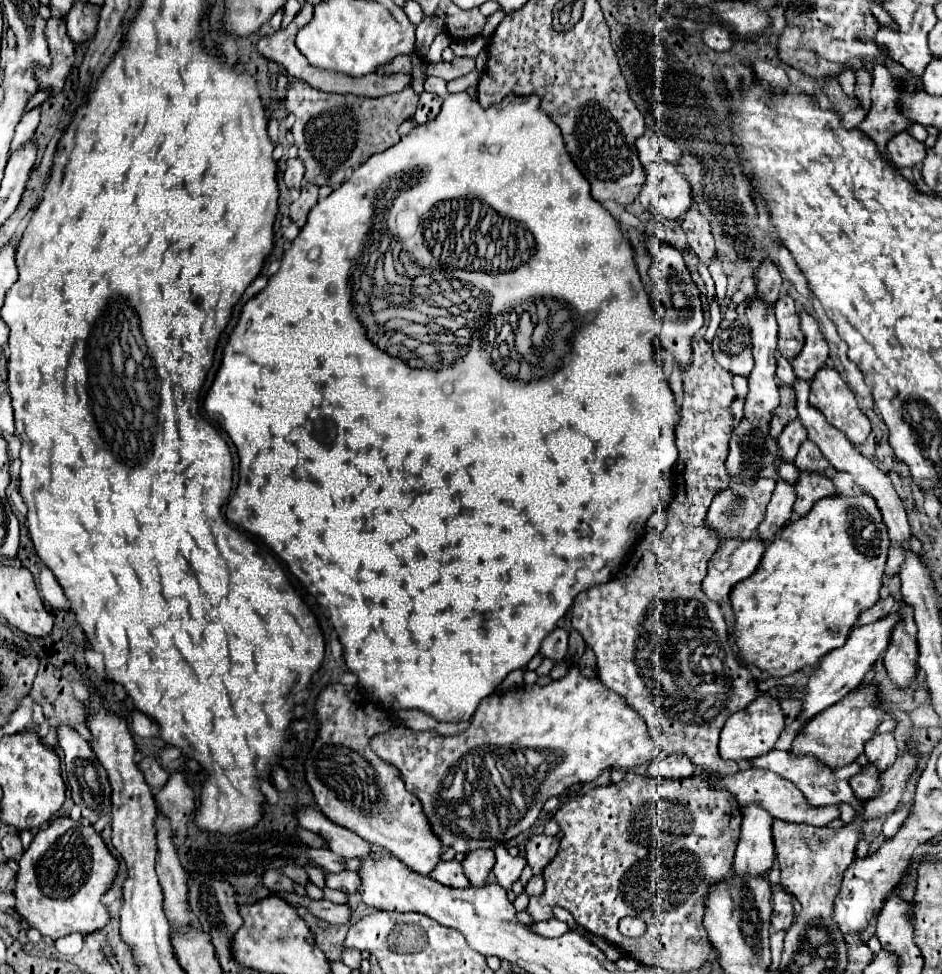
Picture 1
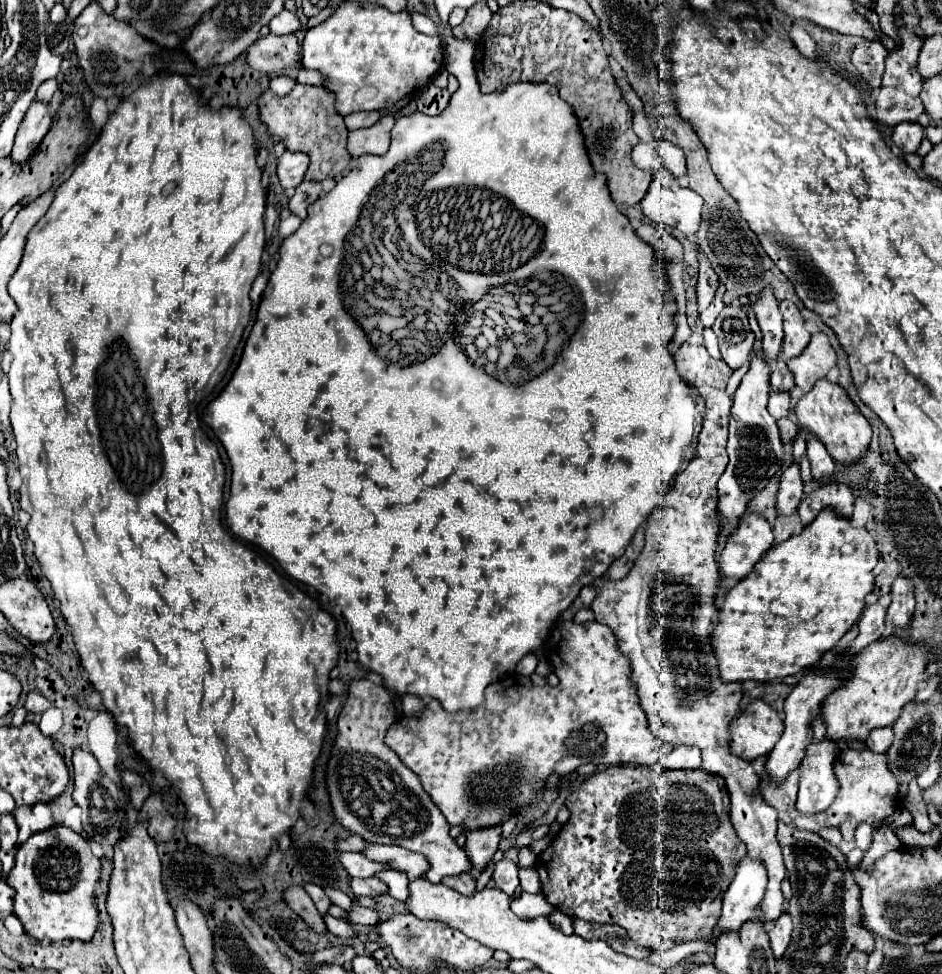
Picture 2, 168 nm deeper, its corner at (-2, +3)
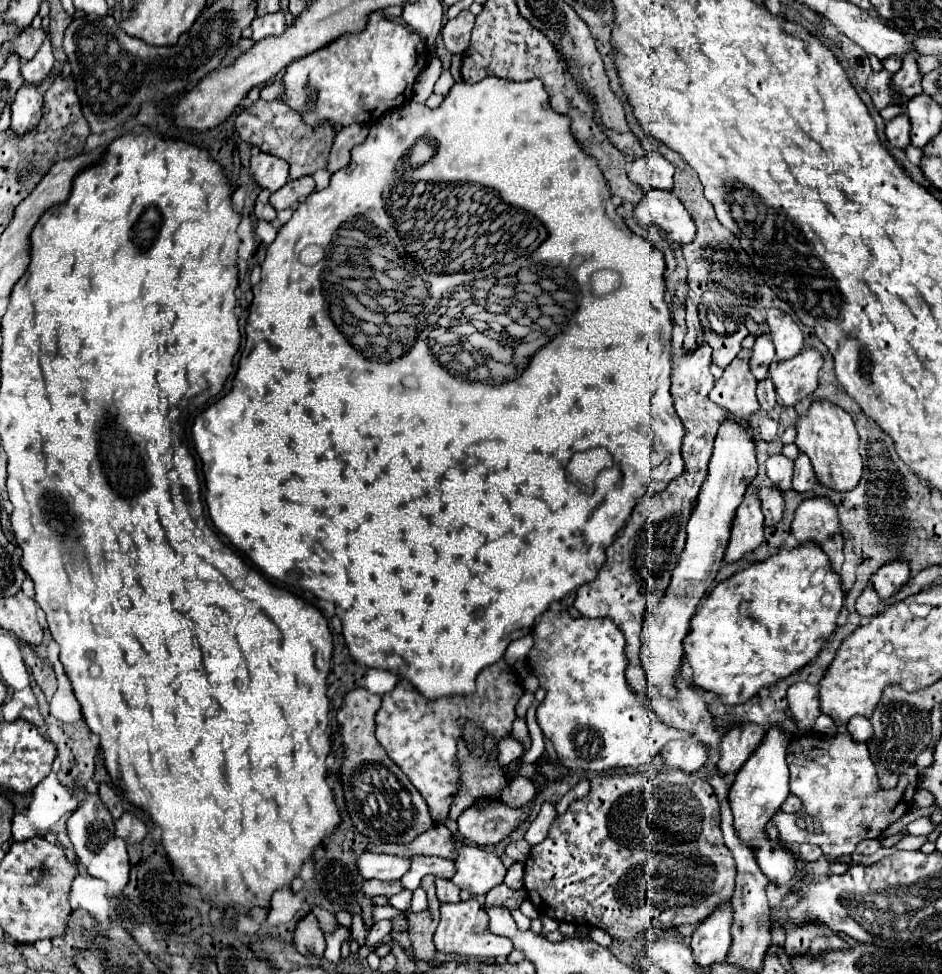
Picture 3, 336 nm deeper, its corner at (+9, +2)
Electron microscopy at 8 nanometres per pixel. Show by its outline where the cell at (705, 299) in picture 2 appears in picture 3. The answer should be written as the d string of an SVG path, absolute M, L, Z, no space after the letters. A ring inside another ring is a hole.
M688 300L686 302L686 338L684 338L684 348L686 350L696 350L702 344L702 326L698 320L698 308Z

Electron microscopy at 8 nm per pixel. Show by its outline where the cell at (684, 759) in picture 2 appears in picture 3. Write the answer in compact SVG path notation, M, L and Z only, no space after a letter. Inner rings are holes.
M680 738L680 740L670 740L664 746L662 758L664 758L666 766L680 768L680 770L692 774L692 772L704 768L704 764L708 760L708 750L706 750L706 744L702 744L700 740Z

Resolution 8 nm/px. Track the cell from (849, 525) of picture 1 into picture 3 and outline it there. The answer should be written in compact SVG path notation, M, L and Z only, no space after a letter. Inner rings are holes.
M802 544L792 550L780 550L768 560L736 572L706 596L702 608L690 622L692 634L688 632L682 642L684 656L694 672L690 682L706 692L714 692L726 706L744 704L756 696L760 688L776 684L818 656L824 642L836 628L842 604L844 594L840 590L840 578L832 572L828 556L818 544ZM818 572L826 574L818 584L814 584L814 574Z

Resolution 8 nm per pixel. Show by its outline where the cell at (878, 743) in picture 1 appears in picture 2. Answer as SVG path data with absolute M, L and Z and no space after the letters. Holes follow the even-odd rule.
M879 727L879 729L871 731L867 741L865 741L865 745L873 753L889 751L889 747L893 745L893 729L891 727Z

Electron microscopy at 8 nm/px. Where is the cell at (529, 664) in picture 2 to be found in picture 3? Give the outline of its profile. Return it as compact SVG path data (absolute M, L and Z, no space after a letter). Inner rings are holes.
M526 634L526 636L514 640L514 642L508 646L508 650L506 650L506 654L504 654L504 660L512 666L516 660L524 660L524 658L528 656L530 648L532 648L532 636Z

